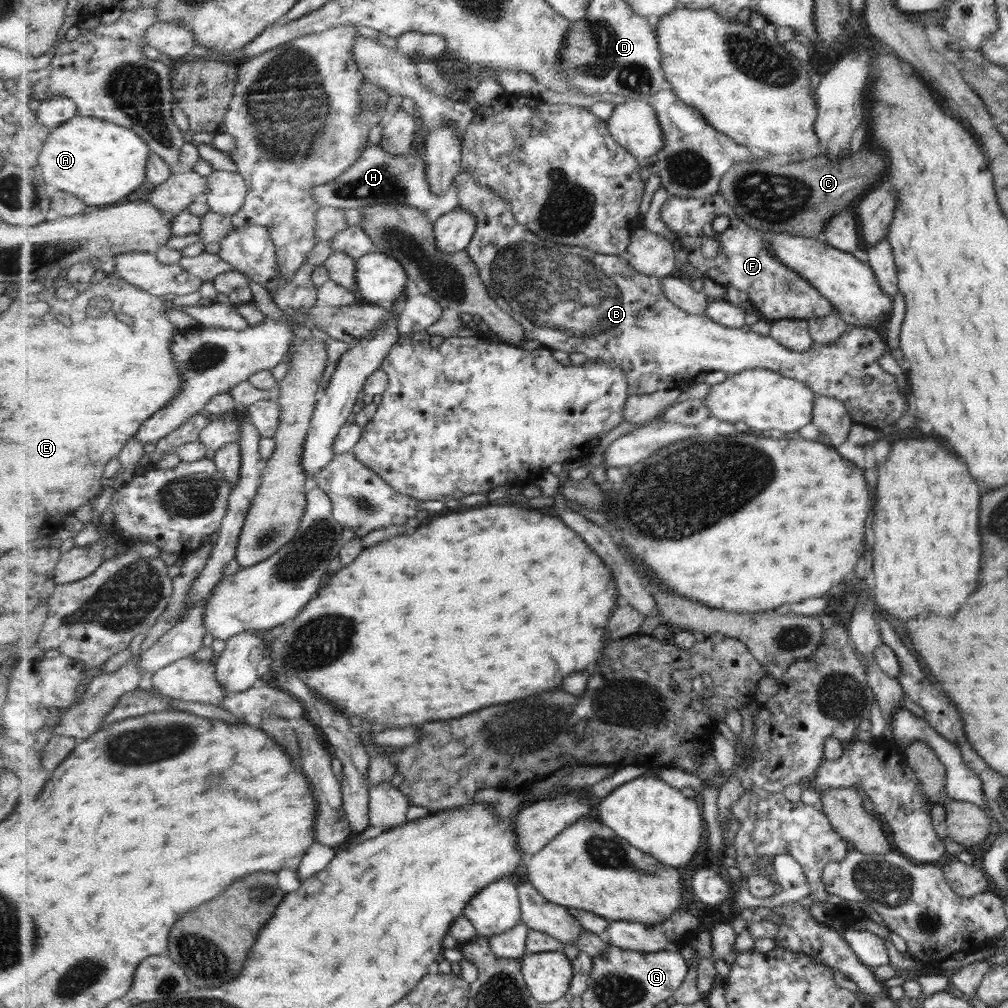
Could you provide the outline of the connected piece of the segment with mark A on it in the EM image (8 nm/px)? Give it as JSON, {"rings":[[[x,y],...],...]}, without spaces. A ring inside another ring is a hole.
{"rings":[[[77,115],[52,129],[39,155],[39,171],[51,189],[65,190],[89,206],[124,202],[147,178],[150,146],[130,128]]]}

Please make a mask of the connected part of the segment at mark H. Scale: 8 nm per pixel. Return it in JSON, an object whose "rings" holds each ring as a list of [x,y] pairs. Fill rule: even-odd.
{"rings":[[[376,143],[369,145],[361,158],[352,164],[343,174],[325,184],[317,185],[312,192],[321,206],[332,206],[333,208],[355,208],[362,209],[371,205],[411,205],[423,212],[441,209],[441,214],[446,215],[454,211],[459,204],[458,186],[454,186],[450,192],[443,196],[437,196],[431,192],[426,171],[426,160],[421,150],[413,150],[412,154],[395,156],[387,152],[383,145]]]}

